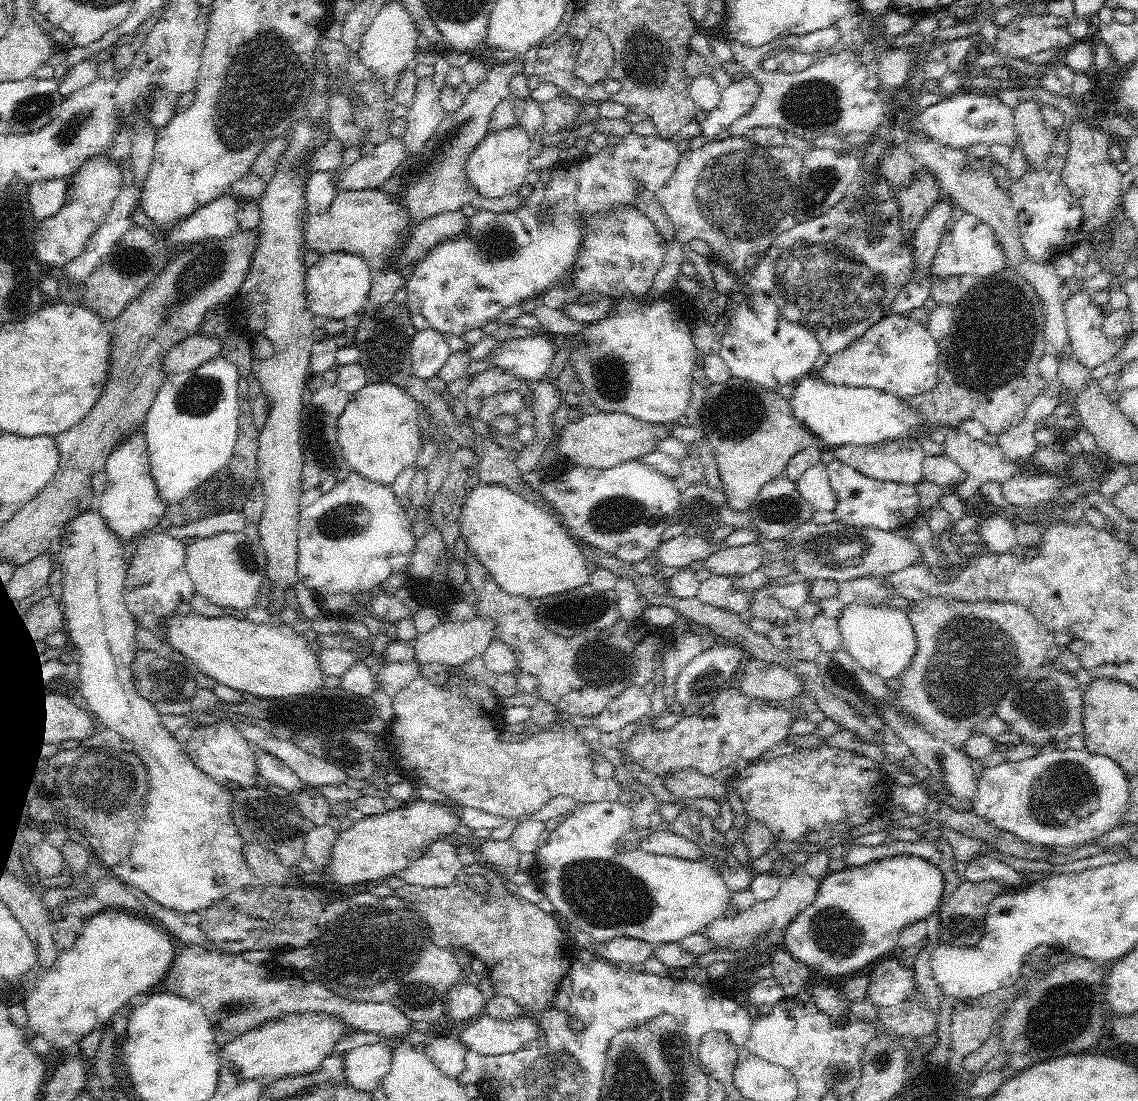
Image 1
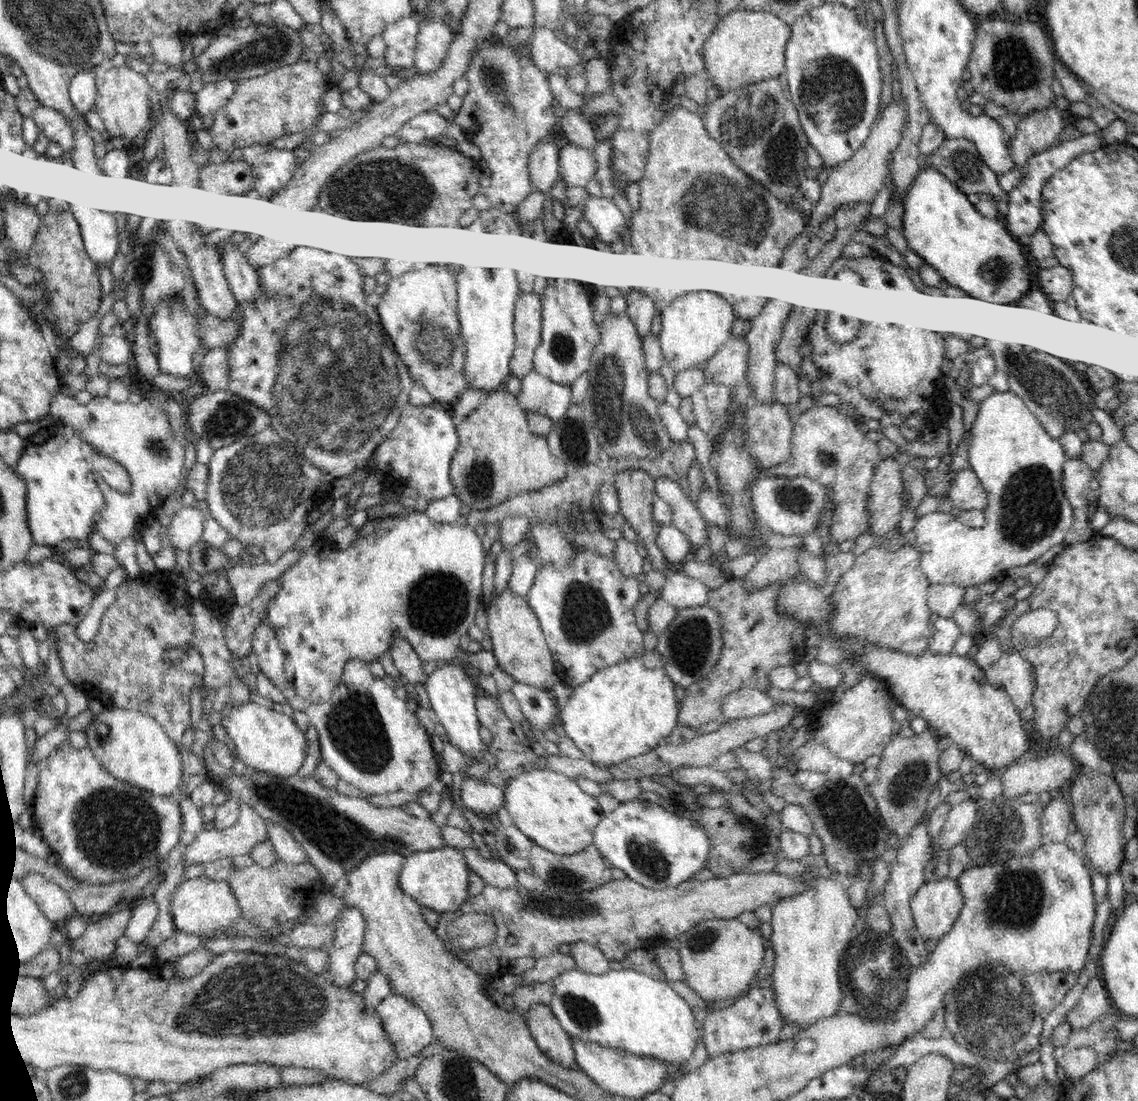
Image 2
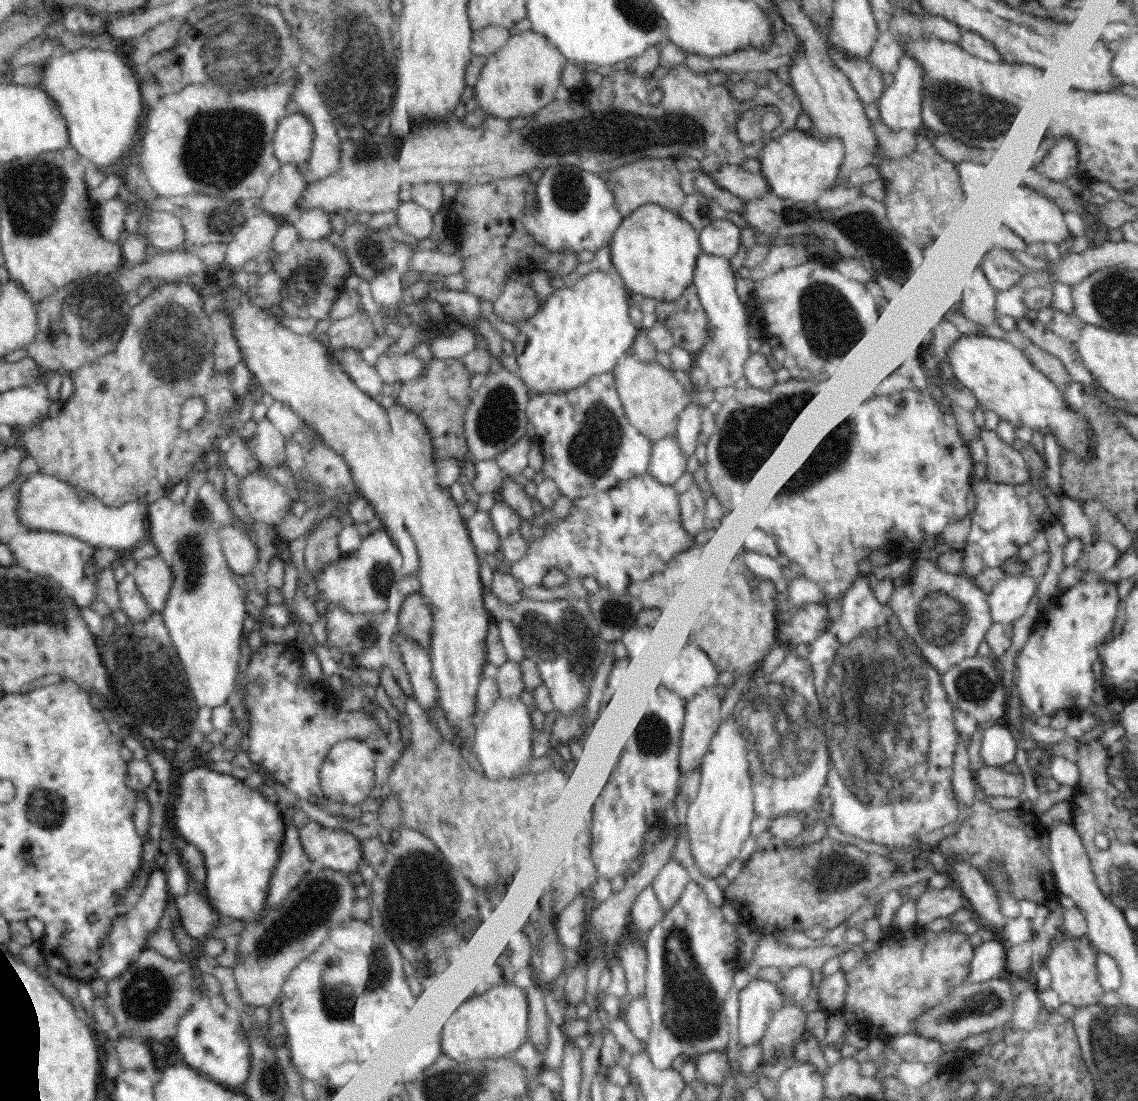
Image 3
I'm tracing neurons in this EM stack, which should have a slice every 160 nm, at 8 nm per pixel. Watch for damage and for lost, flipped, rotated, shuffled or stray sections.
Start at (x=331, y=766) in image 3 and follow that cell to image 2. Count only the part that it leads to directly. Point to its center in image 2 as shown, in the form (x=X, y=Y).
(x=843, y=323)

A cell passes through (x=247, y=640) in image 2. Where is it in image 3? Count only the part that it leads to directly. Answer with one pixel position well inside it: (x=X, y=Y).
(x=1003, y=465)

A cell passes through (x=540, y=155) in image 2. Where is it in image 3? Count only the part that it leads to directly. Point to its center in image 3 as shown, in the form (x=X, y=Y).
(x=668, y=885)

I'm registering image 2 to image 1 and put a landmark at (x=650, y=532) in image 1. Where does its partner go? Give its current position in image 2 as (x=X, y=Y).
(x=601, y=572)

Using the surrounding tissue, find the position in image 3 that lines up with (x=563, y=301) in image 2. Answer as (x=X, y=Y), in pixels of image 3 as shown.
(x=653, y=779)

